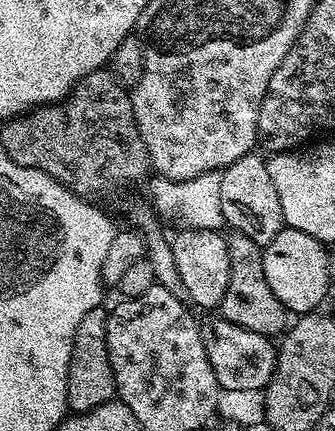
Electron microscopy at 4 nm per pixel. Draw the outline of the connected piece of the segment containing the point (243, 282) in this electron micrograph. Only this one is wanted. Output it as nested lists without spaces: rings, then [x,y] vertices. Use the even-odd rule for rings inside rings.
[[[232,232],[227,237],[227,270],[229,287],[225,291],[218,312],[229,323],[245,327],[245,331],[257,331],[257,335],[268,339],[278,338],[288,328],[289,310],[283,306],[281,299],[277,299],[277,295],[273,295],[273,287],[269,287],[269,279],[265,279],[261,246],[253,243],[249,235]]]

